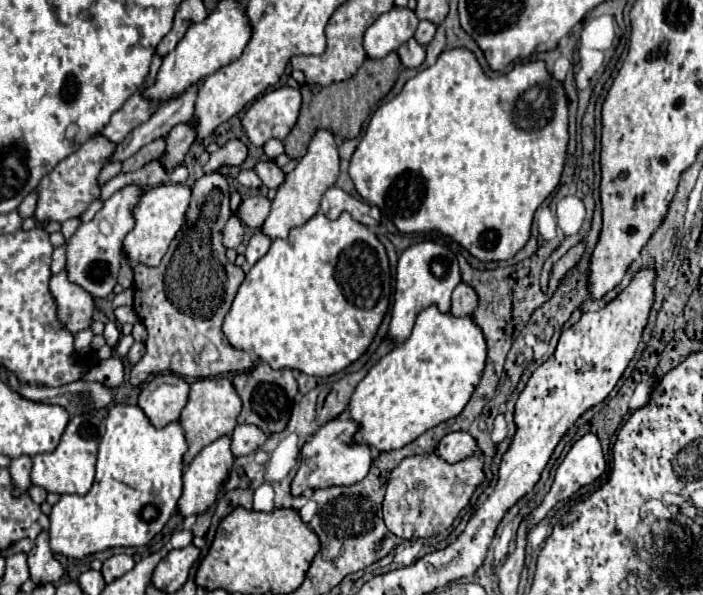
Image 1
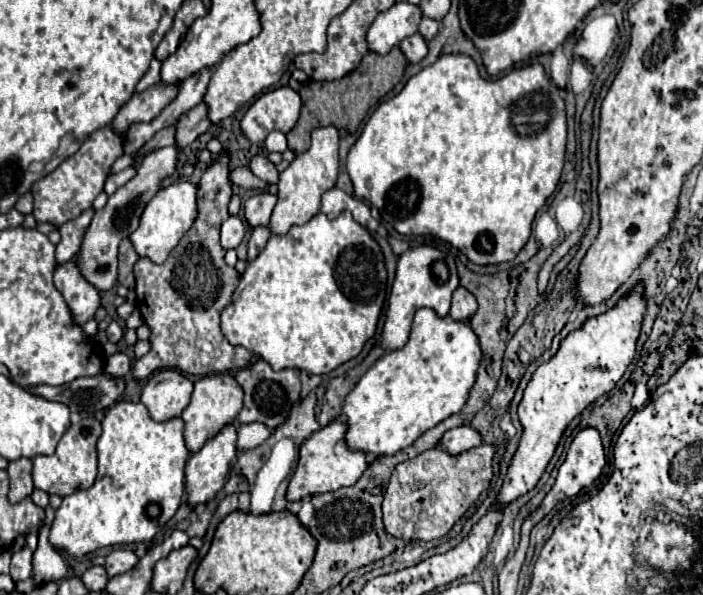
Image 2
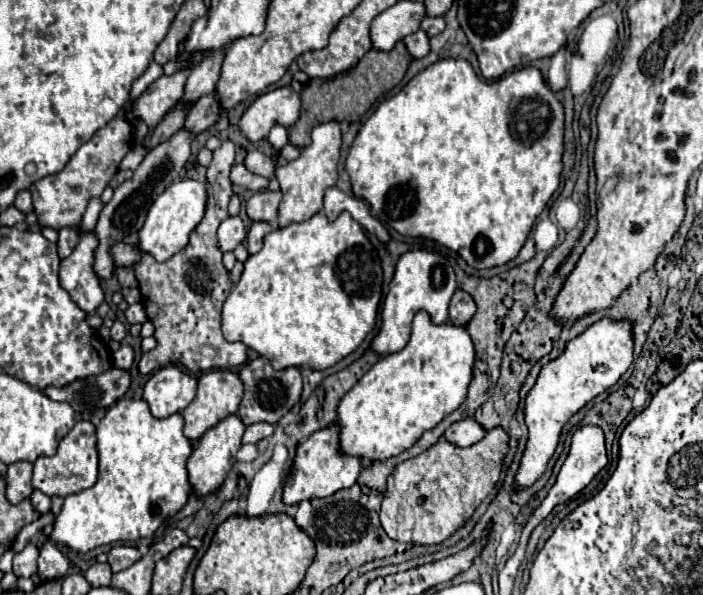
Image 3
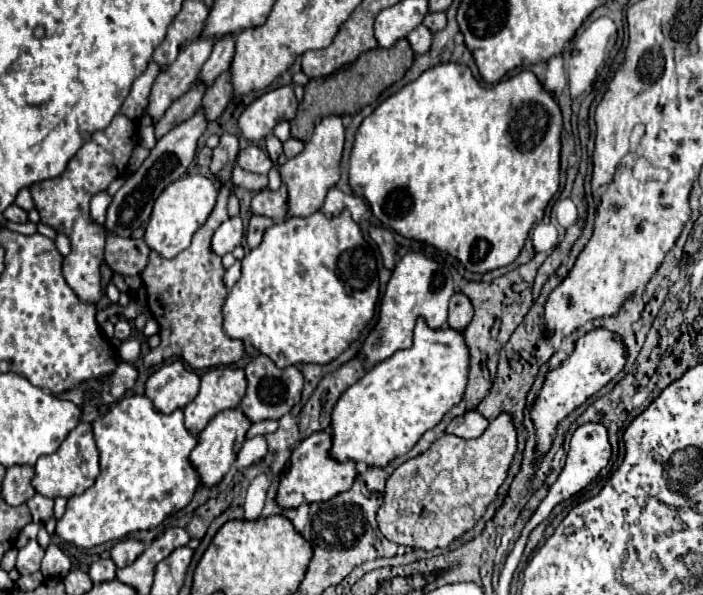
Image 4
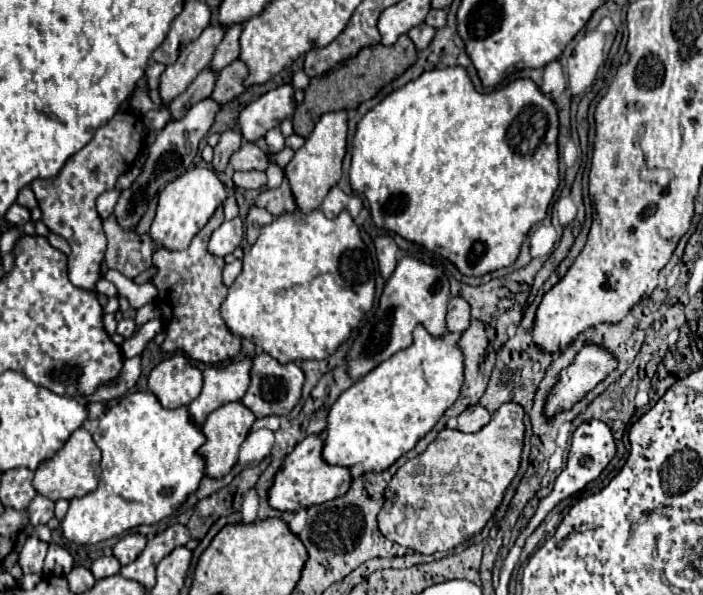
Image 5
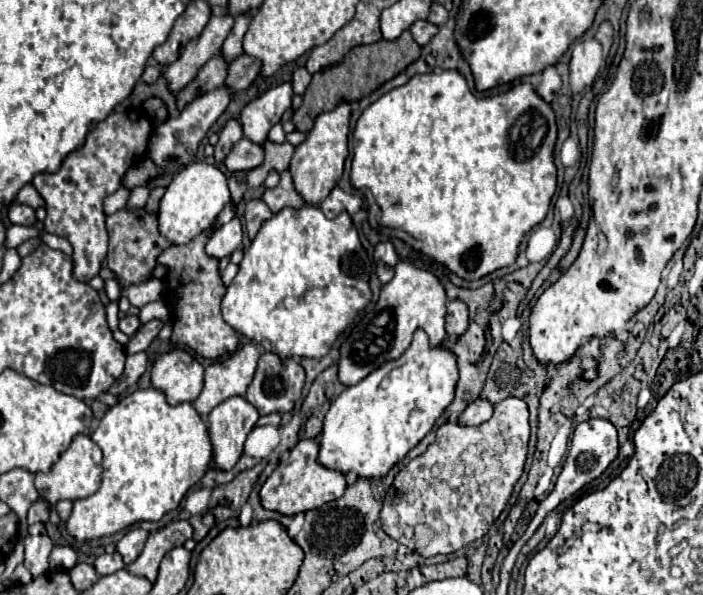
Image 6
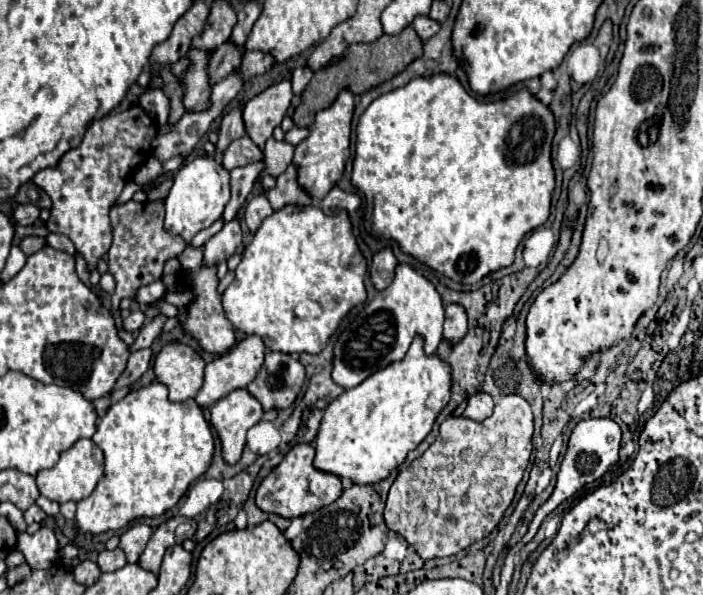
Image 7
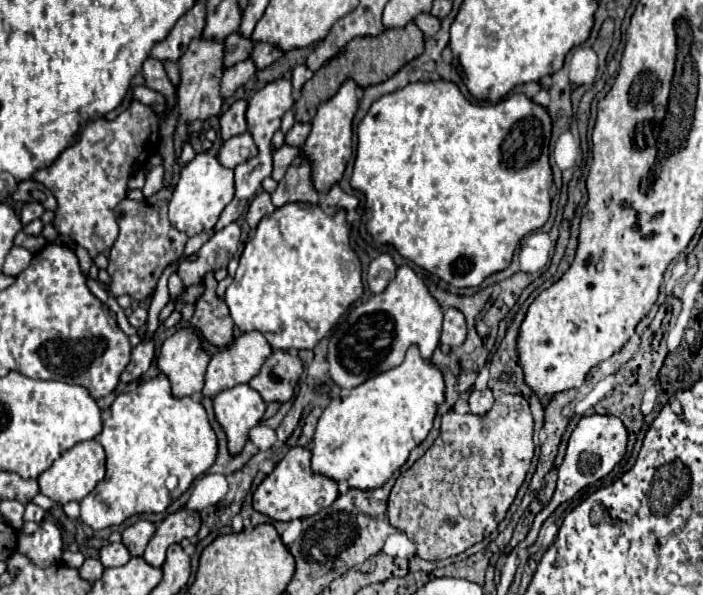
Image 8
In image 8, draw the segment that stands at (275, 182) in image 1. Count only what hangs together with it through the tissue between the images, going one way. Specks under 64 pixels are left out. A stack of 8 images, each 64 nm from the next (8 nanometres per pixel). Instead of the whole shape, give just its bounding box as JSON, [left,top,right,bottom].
[218,132,256,168]

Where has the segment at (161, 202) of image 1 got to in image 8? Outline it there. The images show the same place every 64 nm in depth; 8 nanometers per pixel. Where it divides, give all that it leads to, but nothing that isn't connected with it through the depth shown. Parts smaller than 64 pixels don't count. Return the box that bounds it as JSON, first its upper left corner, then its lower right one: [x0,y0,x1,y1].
[168,152,234,236]

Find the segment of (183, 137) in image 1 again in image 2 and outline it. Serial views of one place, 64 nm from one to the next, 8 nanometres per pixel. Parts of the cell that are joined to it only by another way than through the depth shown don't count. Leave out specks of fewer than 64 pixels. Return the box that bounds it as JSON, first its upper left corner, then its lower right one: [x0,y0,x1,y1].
[176,104,210,152]

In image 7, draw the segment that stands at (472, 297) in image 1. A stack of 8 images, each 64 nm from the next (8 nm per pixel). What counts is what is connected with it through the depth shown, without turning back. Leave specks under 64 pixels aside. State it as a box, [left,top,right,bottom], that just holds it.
[444,304,468,342]

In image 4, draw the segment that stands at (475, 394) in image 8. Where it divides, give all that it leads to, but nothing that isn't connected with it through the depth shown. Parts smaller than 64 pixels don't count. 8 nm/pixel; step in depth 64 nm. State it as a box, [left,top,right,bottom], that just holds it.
[446,410,488,440]

